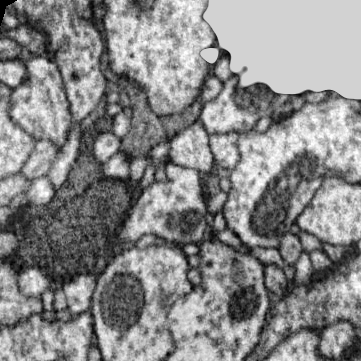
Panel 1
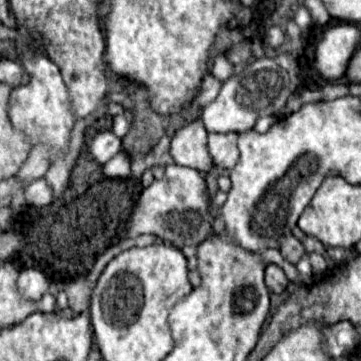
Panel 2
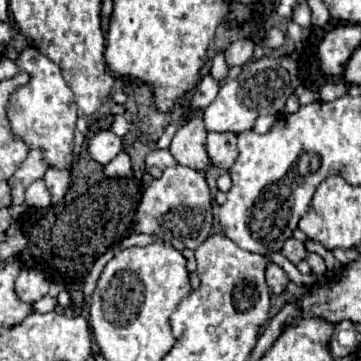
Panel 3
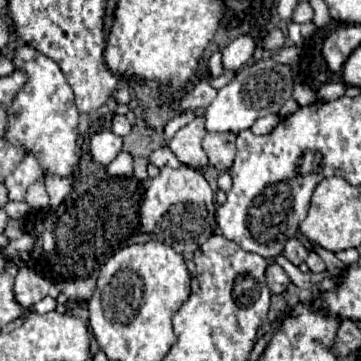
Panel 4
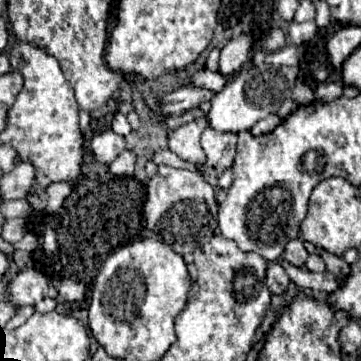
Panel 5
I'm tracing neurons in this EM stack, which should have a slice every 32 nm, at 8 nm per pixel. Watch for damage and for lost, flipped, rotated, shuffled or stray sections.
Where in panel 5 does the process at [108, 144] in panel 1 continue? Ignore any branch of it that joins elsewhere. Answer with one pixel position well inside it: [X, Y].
[106, 146]

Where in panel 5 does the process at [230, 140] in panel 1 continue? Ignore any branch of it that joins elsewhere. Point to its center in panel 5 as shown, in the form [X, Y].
[220, 148]

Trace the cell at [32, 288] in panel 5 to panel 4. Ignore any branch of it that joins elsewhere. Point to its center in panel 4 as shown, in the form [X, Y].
[31, 287]

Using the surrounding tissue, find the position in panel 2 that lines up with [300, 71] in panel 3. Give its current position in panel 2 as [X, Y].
[300, 71]

